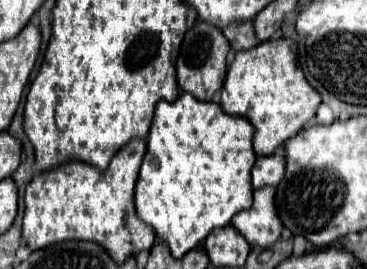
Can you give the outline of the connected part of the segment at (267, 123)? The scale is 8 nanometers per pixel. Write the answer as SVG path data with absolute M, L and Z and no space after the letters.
M284 37L258 43L246 51L238 51L232 65L228 67L228 75L220 91L220 105L224 111L242 115L256 127L256 155L272 155L284 141L294 137L308 121L314 119L320 101L320 93L296 67L292 41Z

